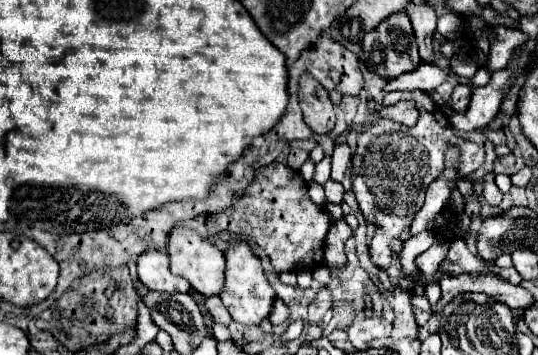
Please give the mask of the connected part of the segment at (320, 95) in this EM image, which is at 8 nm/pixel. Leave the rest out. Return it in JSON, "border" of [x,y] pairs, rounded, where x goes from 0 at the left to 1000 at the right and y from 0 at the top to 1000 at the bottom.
{"border":[[[576,211],[558,217],[558,301],[569,352],[584,375],[613,375],[621,363],[625,313],[610,273],[610,256]]]}

